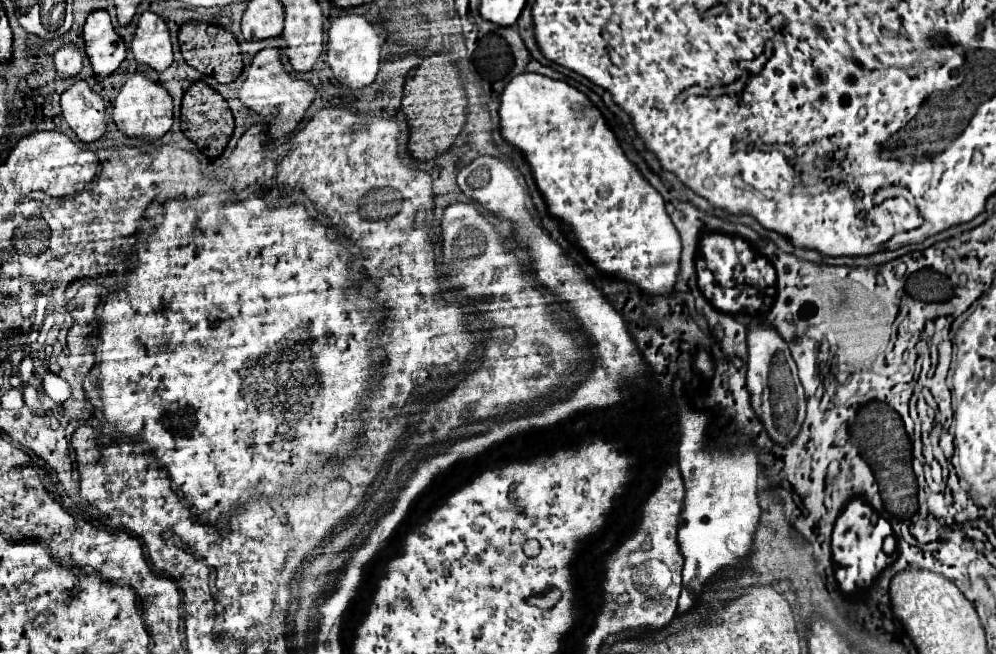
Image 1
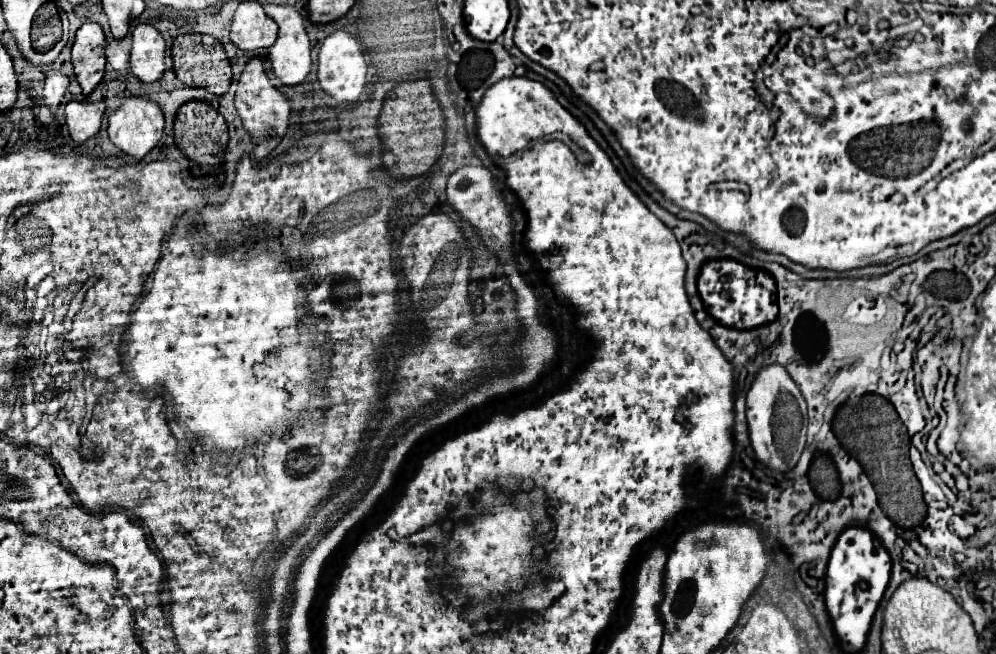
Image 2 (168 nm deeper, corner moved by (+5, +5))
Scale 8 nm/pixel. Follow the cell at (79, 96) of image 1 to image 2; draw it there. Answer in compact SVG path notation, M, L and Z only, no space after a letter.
M70 101L66 105L66 127L76 143L84 143L100 131L100 121L106 105L88 101Z

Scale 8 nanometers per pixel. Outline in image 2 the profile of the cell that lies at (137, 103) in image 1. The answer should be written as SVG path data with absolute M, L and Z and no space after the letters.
M128 97L108 119L110 141L136 161L142 161L158 145L162 131L164 115L160 107L140 97Z

